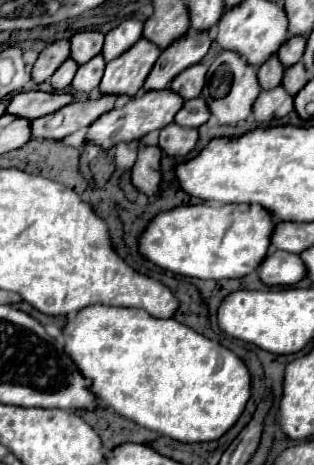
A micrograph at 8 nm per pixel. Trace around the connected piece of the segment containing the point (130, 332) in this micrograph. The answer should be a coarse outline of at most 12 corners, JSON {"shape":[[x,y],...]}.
{"shape":[[89,306],[65,354],[105,408],[173,440],[237,422],[249,370],[171,318]]}

